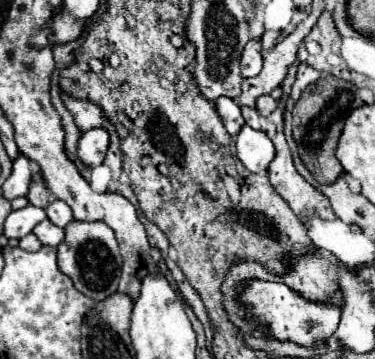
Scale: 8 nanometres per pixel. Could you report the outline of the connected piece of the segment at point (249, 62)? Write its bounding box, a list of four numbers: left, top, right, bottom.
[240,40,262,78]

